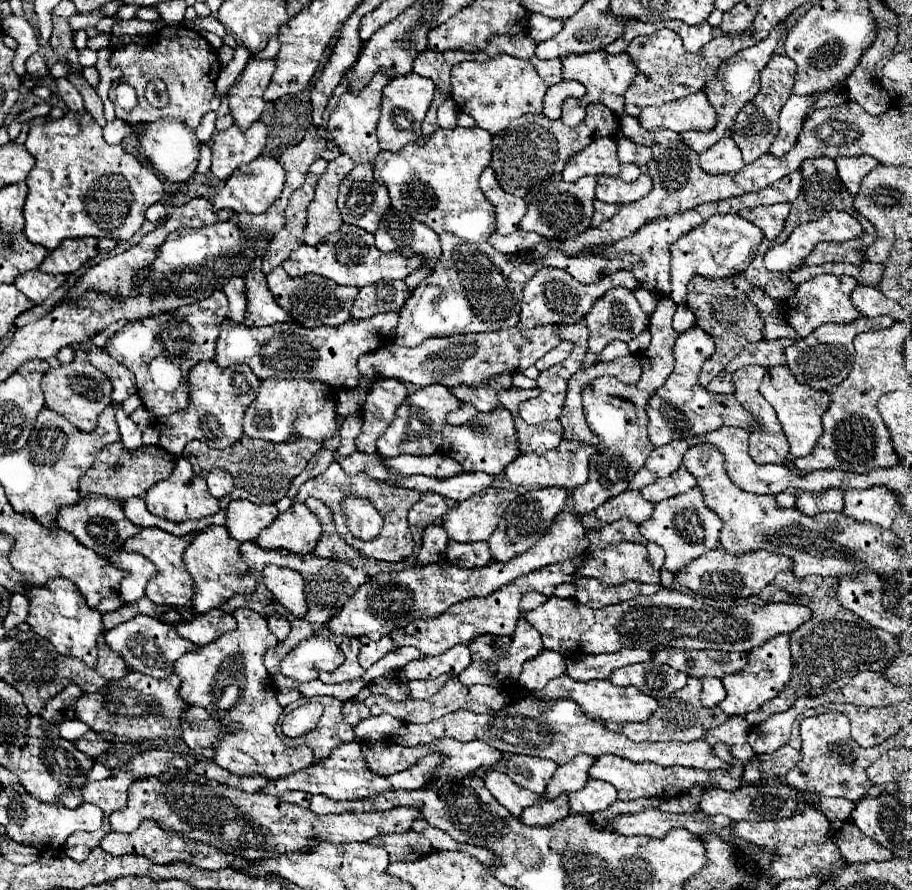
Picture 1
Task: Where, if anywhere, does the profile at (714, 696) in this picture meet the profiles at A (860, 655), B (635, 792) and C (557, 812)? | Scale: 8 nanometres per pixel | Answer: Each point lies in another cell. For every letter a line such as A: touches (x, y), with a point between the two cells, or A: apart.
A: apart
B: apart
C: apart

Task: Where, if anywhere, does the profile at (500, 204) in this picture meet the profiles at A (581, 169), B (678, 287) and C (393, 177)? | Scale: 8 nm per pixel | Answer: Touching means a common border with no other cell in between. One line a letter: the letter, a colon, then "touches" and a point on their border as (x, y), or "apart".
A: apart
B: apart
C: touches (487, 198)

